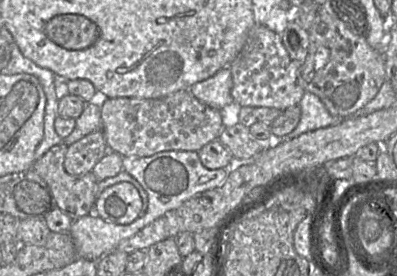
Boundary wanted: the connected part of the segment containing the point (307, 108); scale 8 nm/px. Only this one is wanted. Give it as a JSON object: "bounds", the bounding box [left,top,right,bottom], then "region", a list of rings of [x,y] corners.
{"bounds":[272,92,344,142],"region":[[[305,92],[298,105],[301,109],[301,116],[296,128],[281,138],[273,138],[272,136],[272,142],[290,141],[305,132],[337,125],[344,120],[332,116],[320,98],[311,92]]]}

